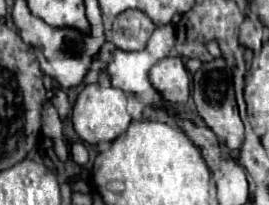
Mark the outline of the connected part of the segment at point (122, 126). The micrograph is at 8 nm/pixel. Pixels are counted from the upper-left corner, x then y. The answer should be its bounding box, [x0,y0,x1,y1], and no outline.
[72,83,130,145]

